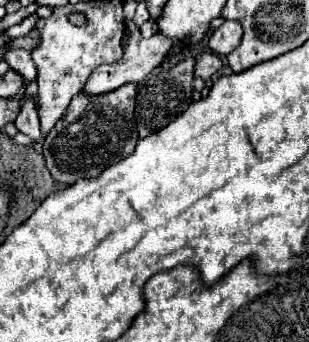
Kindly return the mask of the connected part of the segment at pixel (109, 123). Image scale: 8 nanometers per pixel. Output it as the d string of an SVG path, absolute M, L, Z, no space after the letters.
M124 84L124 88L116 88L104 96L78 94L72 98L66 114L46 134L42 146L46 166L56 182L70 186L80 178L98 178L108 166L116 164L134 150L138 142L134 98L136 84Z

